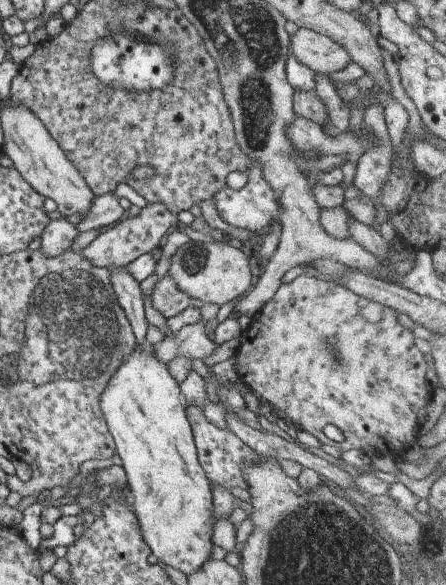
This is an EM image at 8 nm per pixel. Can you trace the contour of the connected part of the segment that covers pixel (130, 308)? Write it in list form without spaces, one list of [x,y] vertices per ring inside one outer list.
[[[122,266],[115,270],[111,267],[108,271],[111,273],[112,289],[133,331],[135,343],[138,348],[146,348],[148,344],[144,337],[146,337],[148,322],[144,316],[139,283],[132,279],[132,276]]]

